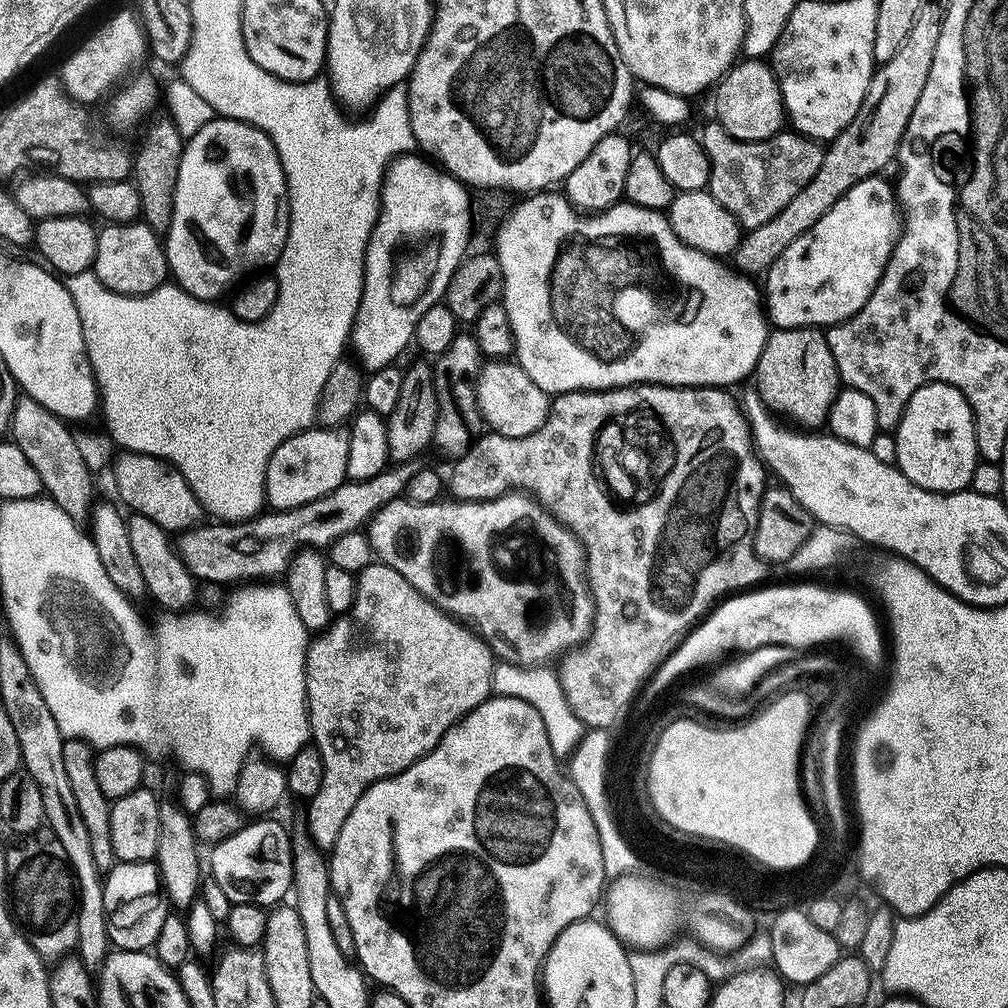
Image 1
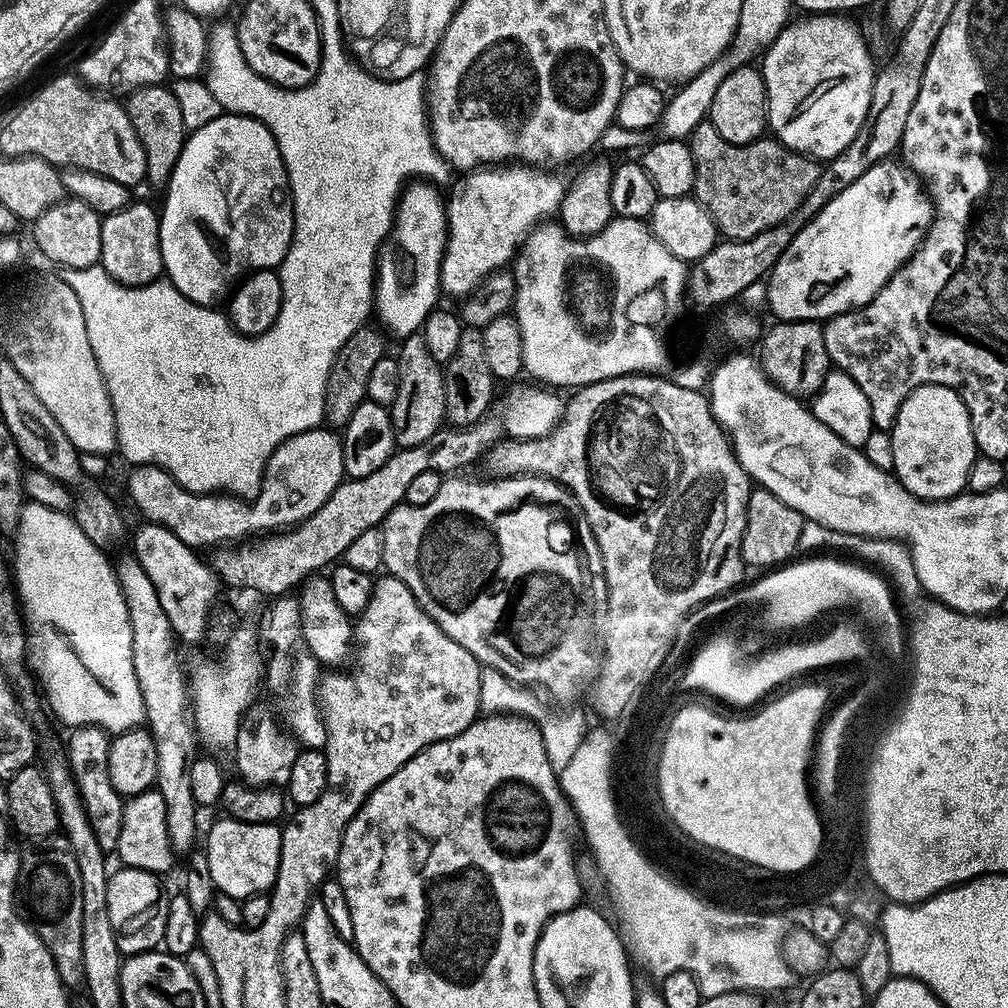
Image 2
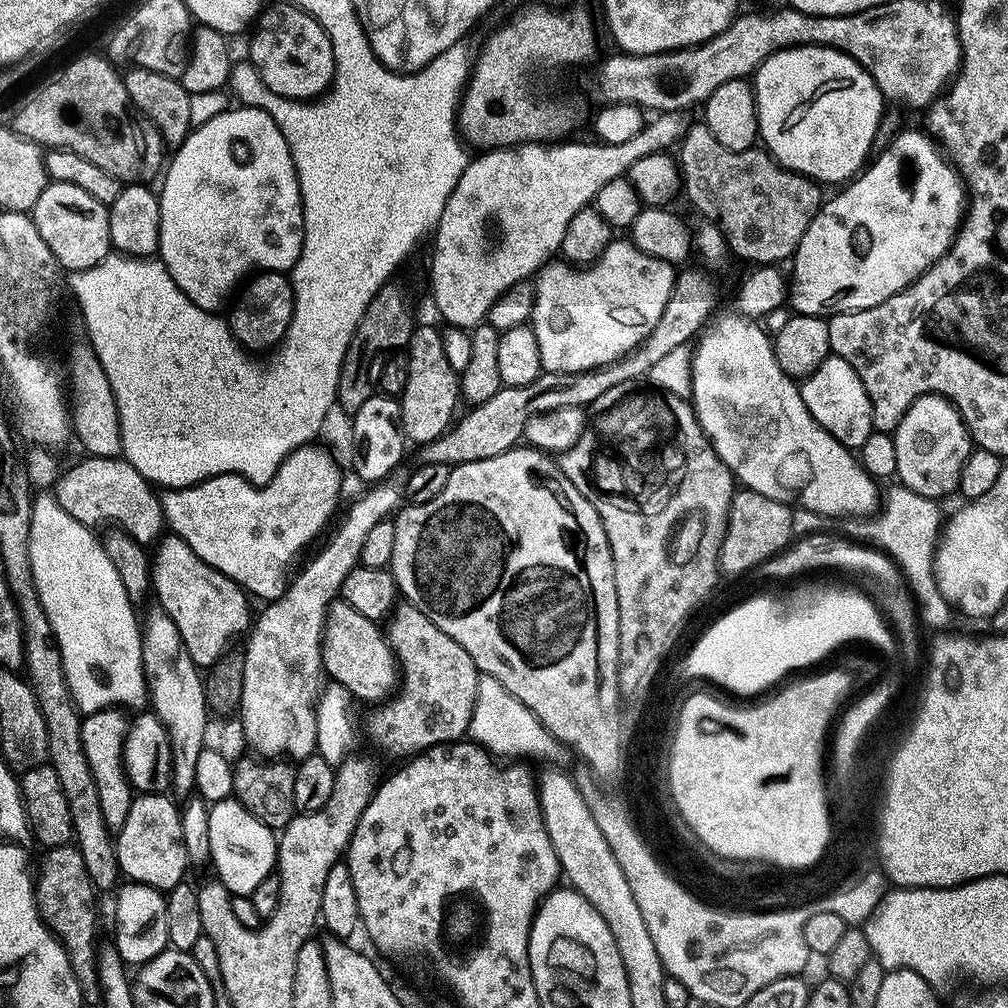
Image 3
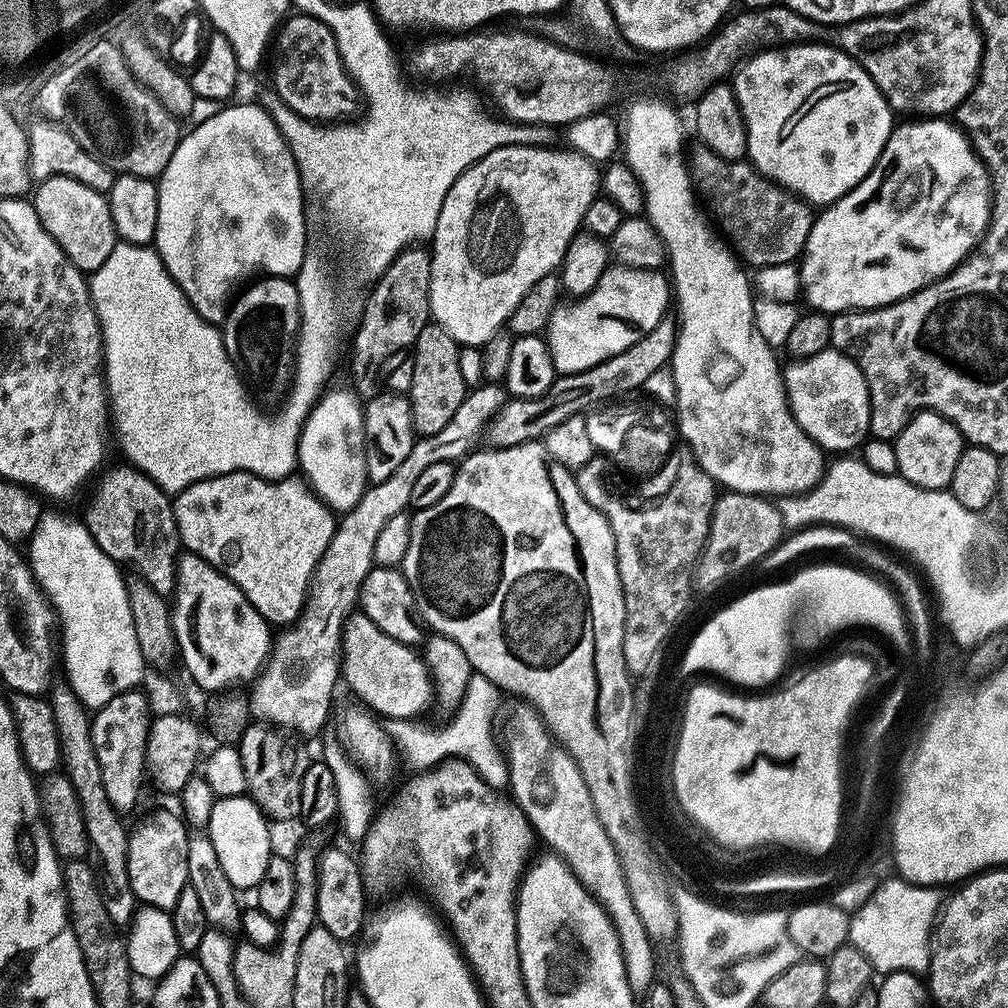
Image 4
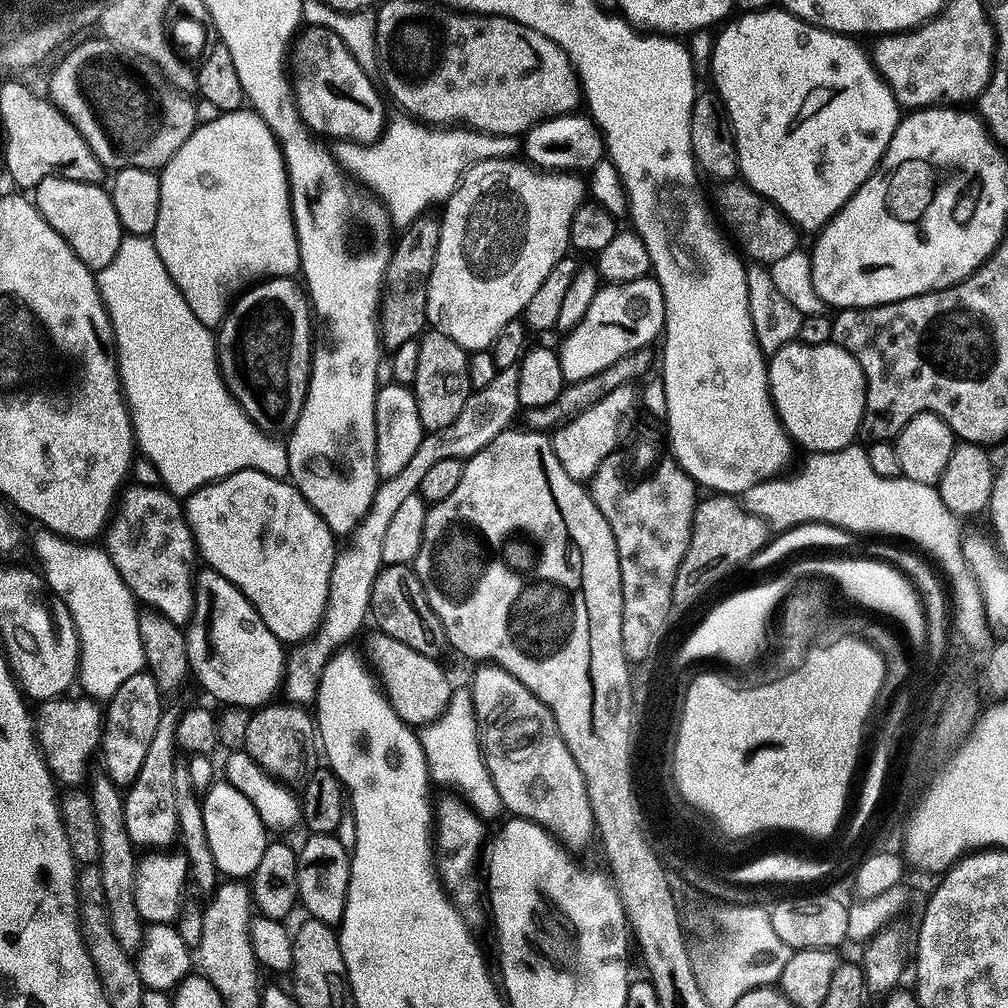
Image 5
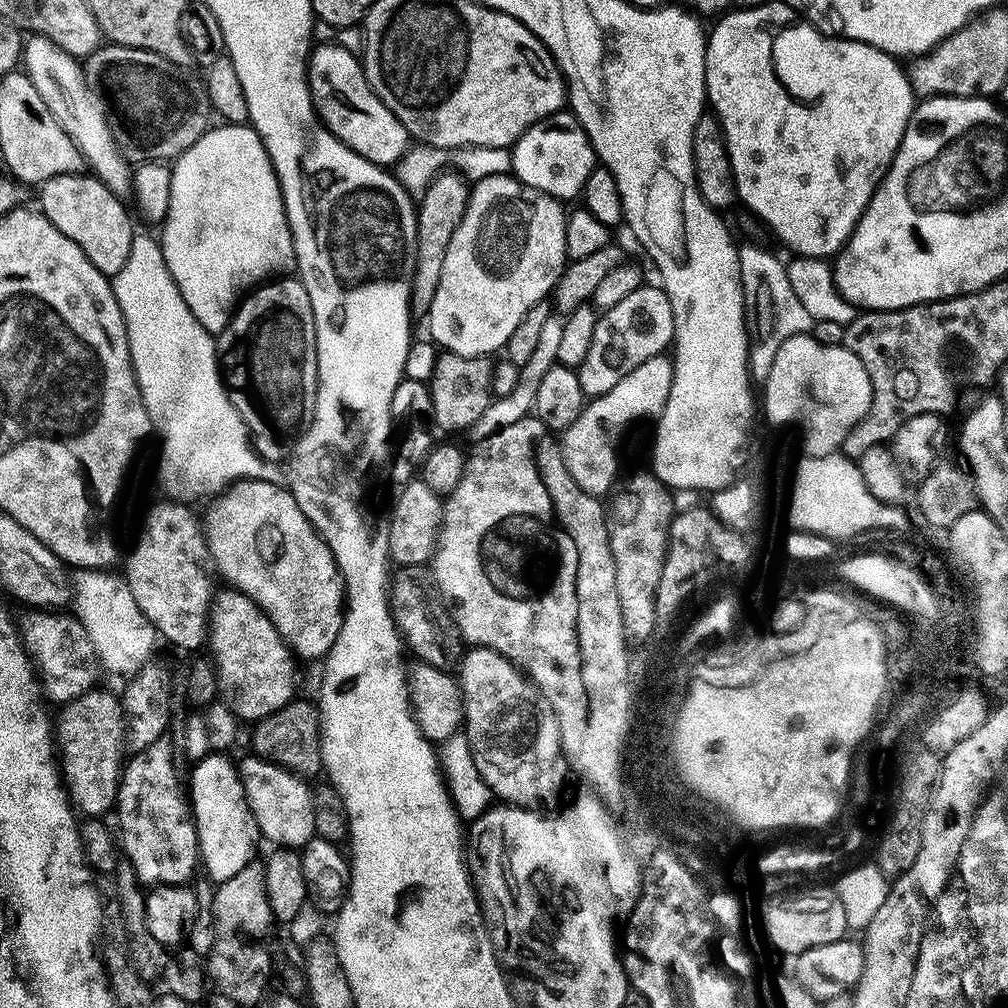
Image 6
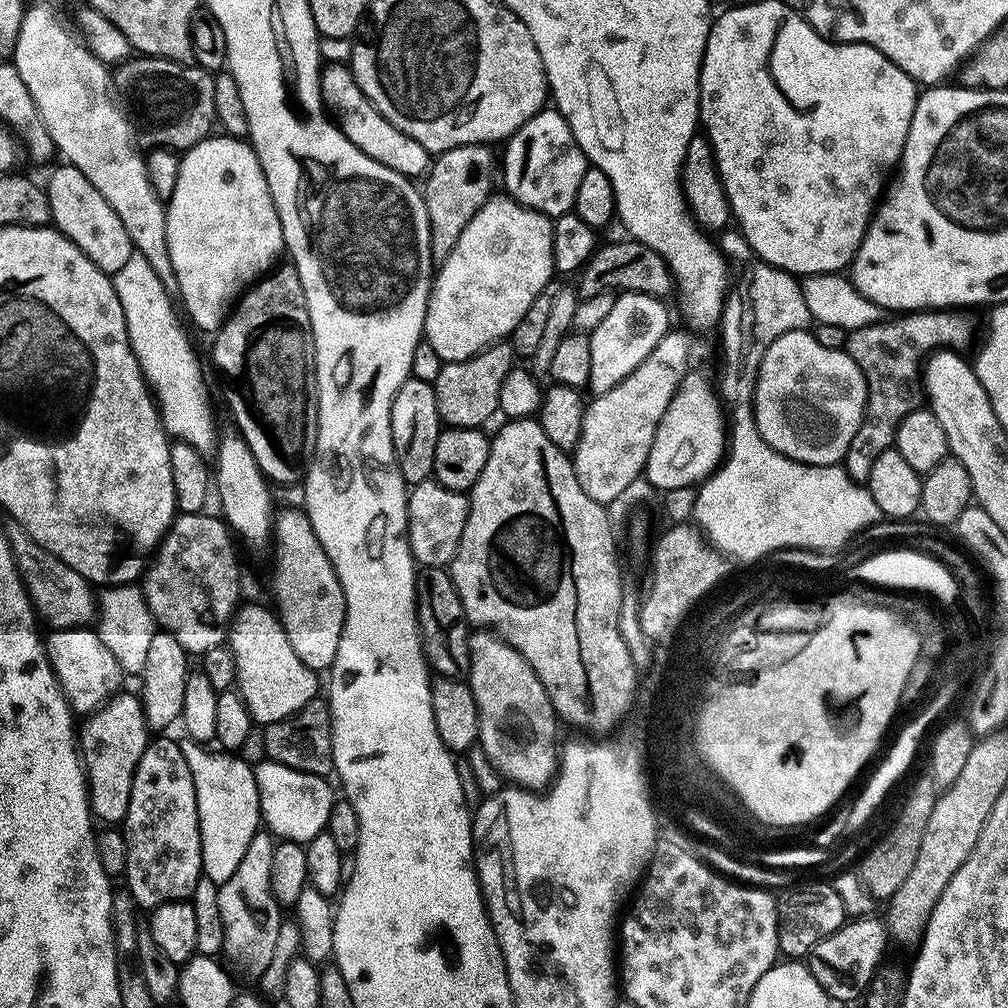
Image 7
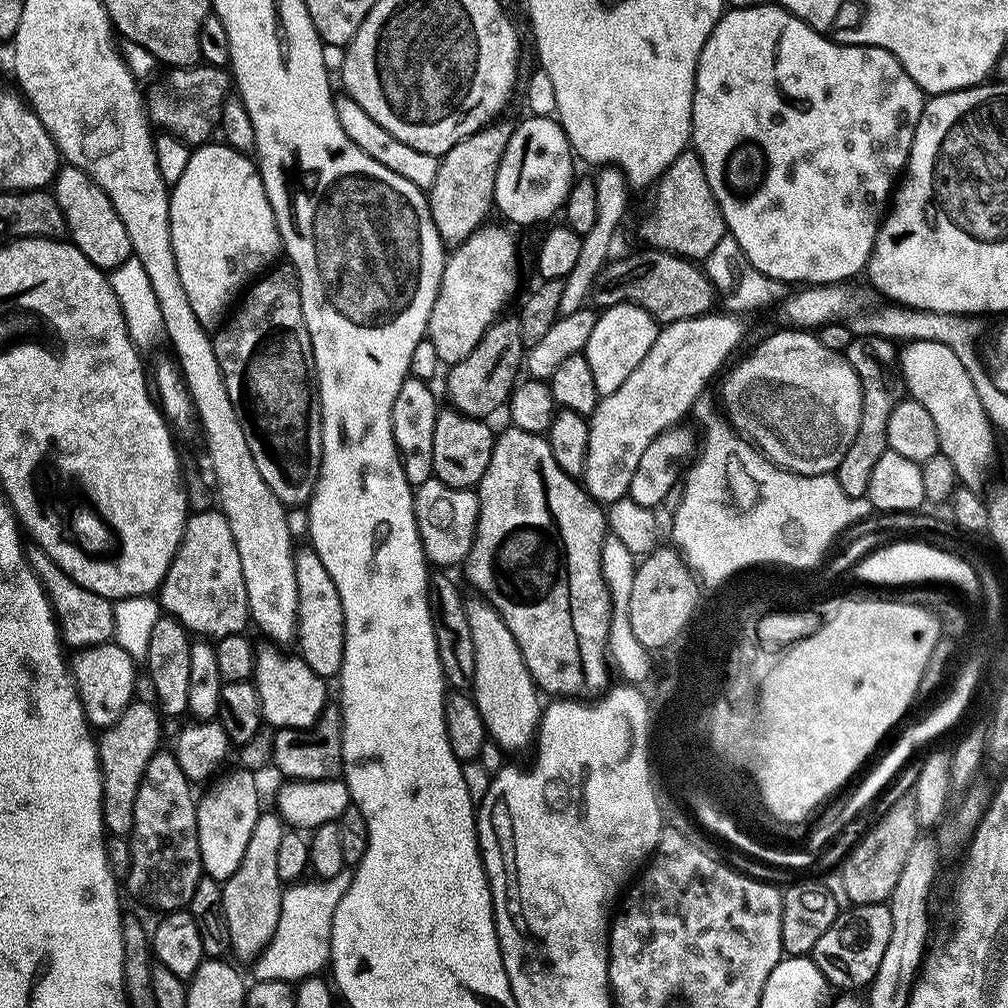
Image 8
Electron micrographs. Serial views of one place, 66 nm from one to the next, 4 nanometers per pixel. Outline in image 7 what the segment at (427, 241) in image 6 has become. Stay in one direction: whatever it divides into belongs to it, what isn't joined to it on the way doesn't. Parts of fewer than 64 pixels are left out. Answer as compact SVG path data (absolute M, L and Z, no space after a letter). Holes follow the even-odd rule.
M487 144L462 146L449 152L441 152L422 184L422 195L426 202L426 214L430 220L430 246L432 258L437 265L445 264L458 246L458 238L466 234L466 226L474 222L478 210L494 195L492 171L497 171L498 158Z

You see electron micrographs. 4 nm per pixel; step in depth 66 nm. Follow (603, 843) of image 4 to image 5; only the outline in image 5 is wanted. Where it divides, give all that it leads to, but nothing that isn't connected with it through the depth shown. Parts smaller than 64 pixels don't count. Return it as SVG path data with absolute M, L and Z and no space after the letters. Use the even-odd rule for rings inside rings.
M480 666L477 669L476 677L470 682L470 689L480 726L481 750L505 809L509 813L512 811L513 817L542 826L569 849L586 847L598 836L594 810L588 797L588 783L558 730L554 714L506 670L495 666Z

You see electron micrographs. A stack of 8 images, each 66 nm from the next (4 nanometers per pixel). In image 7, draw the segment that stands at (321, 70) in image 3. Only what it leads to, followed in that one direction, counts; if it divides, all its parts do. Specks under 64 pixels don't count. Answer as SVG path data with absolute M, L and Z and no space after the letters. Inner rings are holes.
M347 63L332 64L329 68L327 65L321 71L320 93L324 99L324 107L330 113L333 121L344 131L346 138L350 138L350 142L354 142L354 146L358 146L358 150L362 150L362 154L374 158L374 162L403 176L427 177L434 163L433 153L418 146L418 142L414 142L409 136L402 134L402 130L398 130L390 121L382 118L382 114L378 114L378 110L370 102L370 98L366 98L366 94L362 94L362 86L358 86L352 69Z

